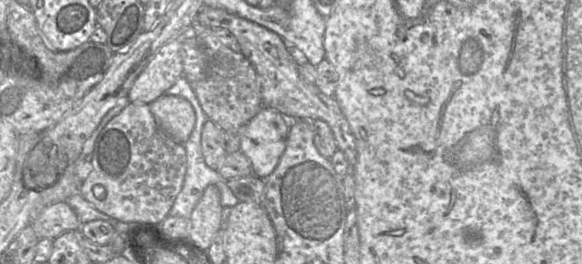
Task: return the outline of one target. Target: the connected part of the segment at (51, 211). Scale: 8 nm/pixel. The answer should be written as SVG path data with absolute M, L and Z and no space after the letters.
M58 202L46 207L31 225L38 239L52 240L65 232L79 230L82 226L67 202Z

